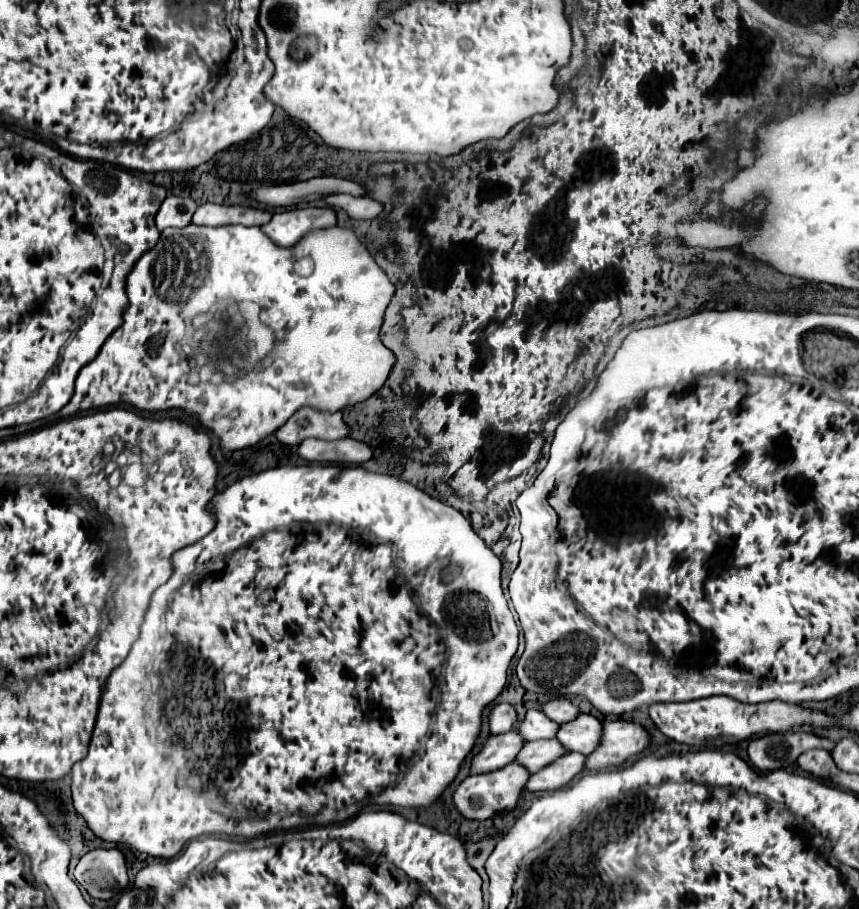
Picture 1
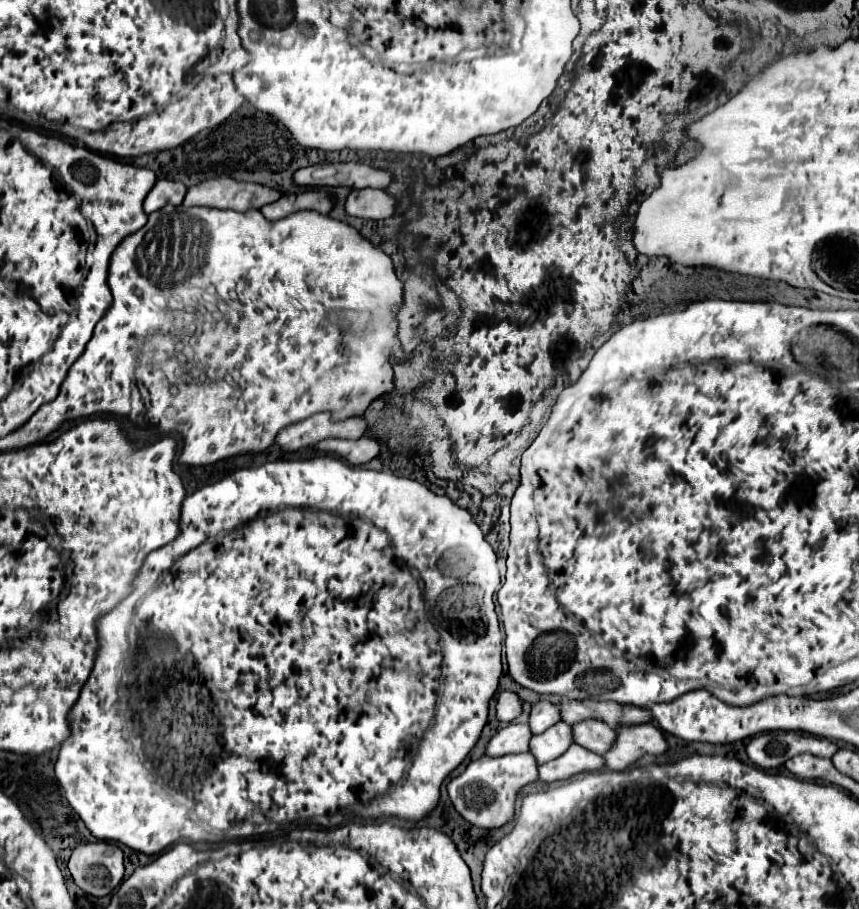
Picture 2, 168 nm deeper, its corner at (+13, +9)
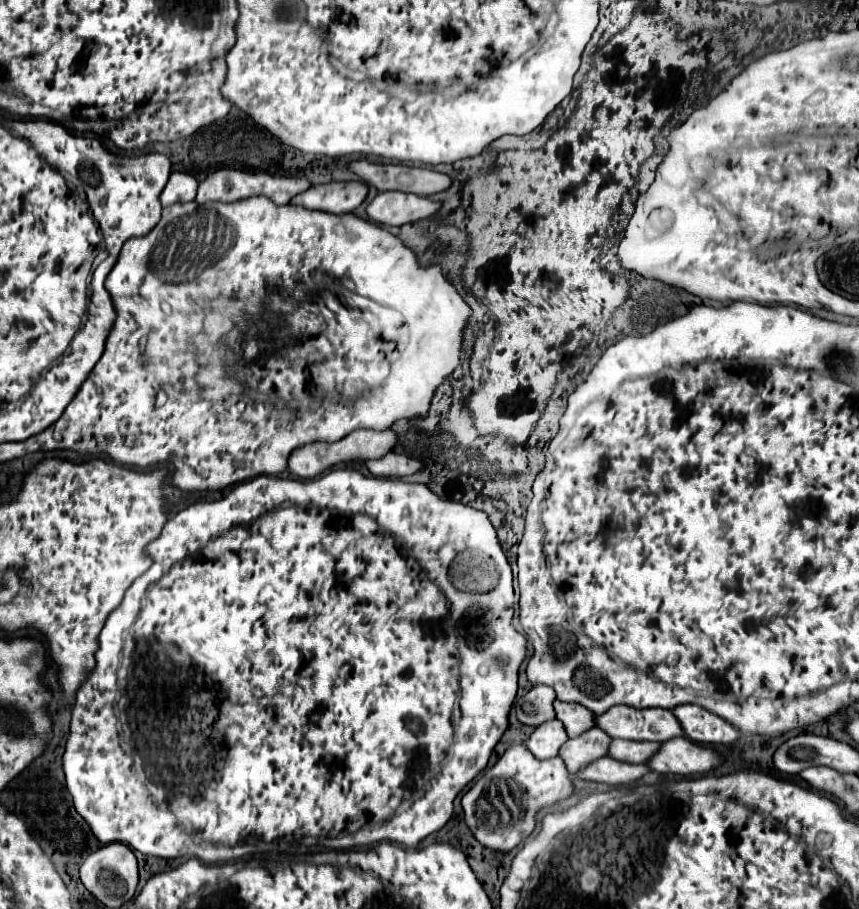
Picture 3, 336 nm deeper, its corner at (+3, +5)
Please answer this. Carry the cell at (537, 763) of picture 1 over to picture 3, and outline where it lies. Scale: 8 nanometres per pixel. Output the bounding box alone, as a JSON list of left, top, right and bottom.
[560,730,612,774]

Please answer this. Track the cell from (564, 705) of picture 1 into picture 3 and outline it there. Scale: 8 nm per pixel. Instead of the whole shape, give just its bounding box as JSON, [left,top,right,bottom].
[596,706,684,742]

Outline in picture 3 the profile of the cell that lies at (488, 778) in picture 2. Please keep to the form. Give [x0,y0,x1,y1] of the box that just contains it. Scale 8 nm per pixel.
[462,746,572,854]

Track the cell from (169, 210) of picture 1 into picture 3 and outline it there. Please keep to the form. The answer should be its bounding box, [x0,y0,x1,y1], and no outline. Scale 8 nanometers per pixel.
[160,172,198,206]

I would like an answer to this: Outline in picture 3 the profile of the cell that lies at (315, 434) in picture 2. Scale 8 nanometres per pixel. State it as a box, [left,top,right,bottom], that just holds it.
[288,430,398,478]

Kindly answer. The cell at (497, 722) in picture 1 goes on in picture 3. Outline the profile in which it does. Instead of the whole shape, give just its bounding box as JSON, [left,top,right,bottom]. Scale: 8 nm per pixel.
[516,686,556,728]

